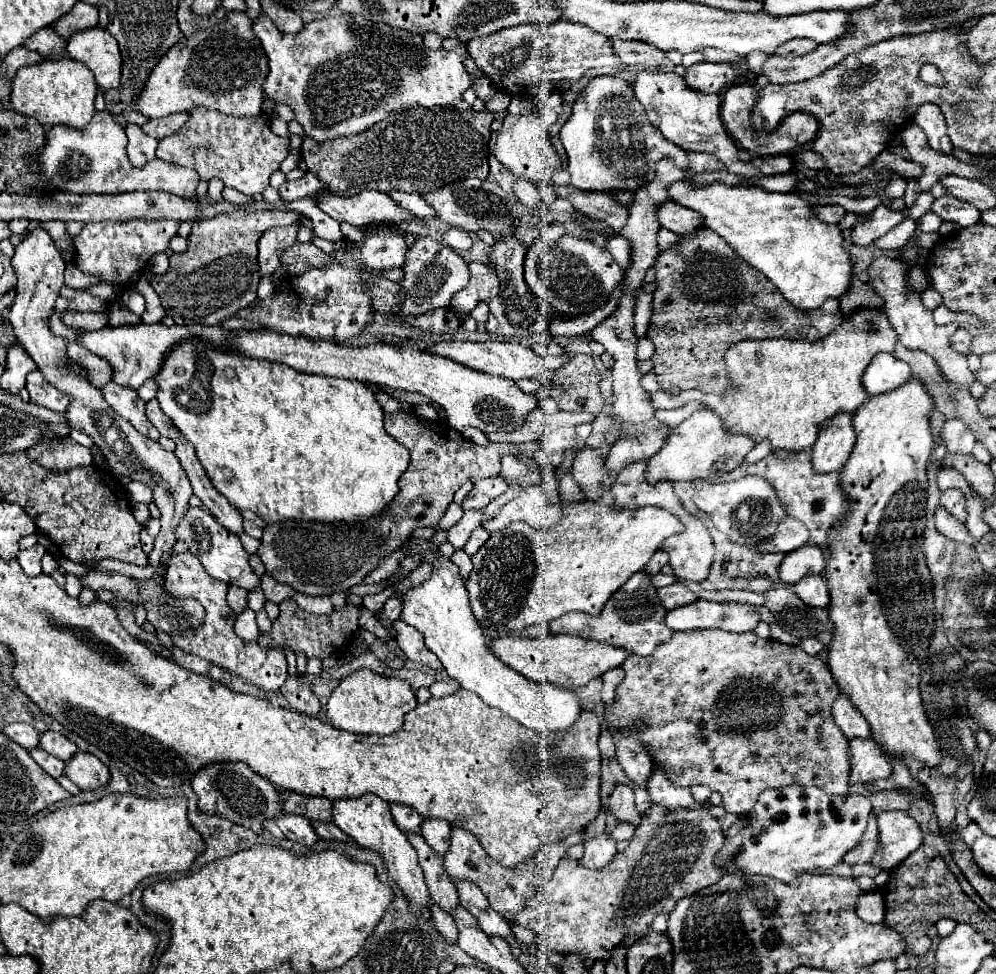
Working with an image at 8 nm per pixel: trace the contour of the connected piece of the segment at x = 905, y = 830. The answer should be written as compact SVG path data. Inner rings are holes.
M884 811L878 815L878 849L870 865L890 871L922 845L922 831L906 811Z

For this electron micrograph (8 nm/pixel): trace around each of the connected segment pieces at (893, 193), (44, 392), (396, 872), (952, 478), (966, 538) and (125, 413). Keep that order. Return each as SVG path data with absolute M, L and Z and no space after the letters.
M892 175L890 183L884 189L884 195L888 199L898 199L898 197L904 197L904 191L906 191L906 179L902 179L900 175Z
M38 369L26 377L26 391L30 395L30 403L52 411L66 411L66 407L70 405L70 397L50 385Z
M364 795L360 799L340 799L334 801L336 803L336 811L332 821L348 835L352 837L360 847L376 851L386 867L386 875L402 889L402 895L408 899L410 907L408 911L418 917L418 919L430 919L430 893L428 887L424 883L424 875L422 869L418 865L418 857L414 847L410 845L408 837L392 823L392 815L390 815L390 807L388 803L384 803L380 797L376 795Z
M944 465L944 467L938 469L936 483L938 483L938 487L940 487L942 491L944 491L944 489L950 489L950 487L960 489L962 493L972 491L972 487L970 487L968 481L964 479L964 475L960 475L960 473L958 473L954 467L950 467L950 465Z
M940 507L940 509L936 511L934 521L936 521L936 529L938 529L944 537L948 537L948 539L952 539L952 541L958 541L958 543L964 543L964 545L970 545L970 547L976 545L976 539L968 533L966 525L964 525L962 521L954 519L952 515L948 515L948 511L944 511L944 507Z
M106 381L104 387L100 387L100 393L102 397L106 399L106 403L124 419L128 419L134 429L150 439L158 439L160 433L152 427L152 423L148 423L146 415L144 415L144 407L146 403L138 397L138 393L130 387L124 387L124 385L118 385L116 381Z

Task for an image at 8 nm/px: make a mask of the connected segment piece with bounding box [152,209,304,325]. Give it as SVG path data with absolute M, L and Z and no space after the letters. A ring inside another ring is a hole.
M232 211L212 219L192 223L188 251L170 257L166 275L152 279L162 307L178 325L220 325L238 309L248 307L256 299L256 243L264 231L278 225L298 223L304 215L294 211Z

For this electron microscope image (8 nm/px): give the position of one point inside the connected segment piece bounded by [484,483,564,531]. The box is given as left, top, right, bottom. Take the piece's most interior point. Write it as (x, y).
(532, 506)

